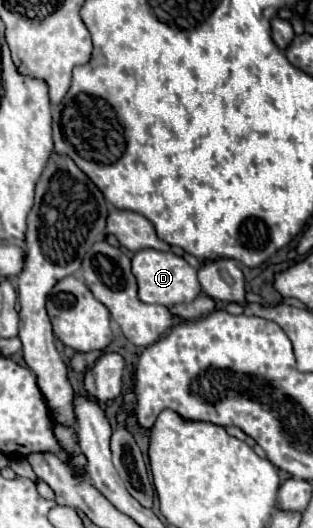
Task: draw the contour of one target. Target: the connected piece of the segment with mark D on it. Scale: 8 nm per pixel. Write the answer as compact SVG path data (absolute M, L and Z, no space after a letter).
M156 249L138 251L132 257L132 273L138 279L138 295L144 303L158 303L164 307L174 307L180 303L192 303L202 291L198 283L198 271L174 253L164 253Z

